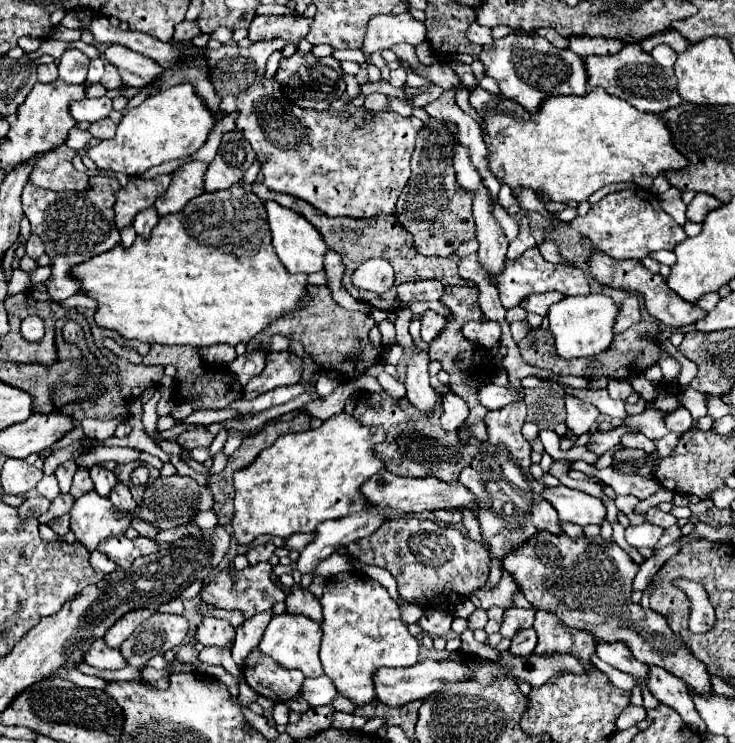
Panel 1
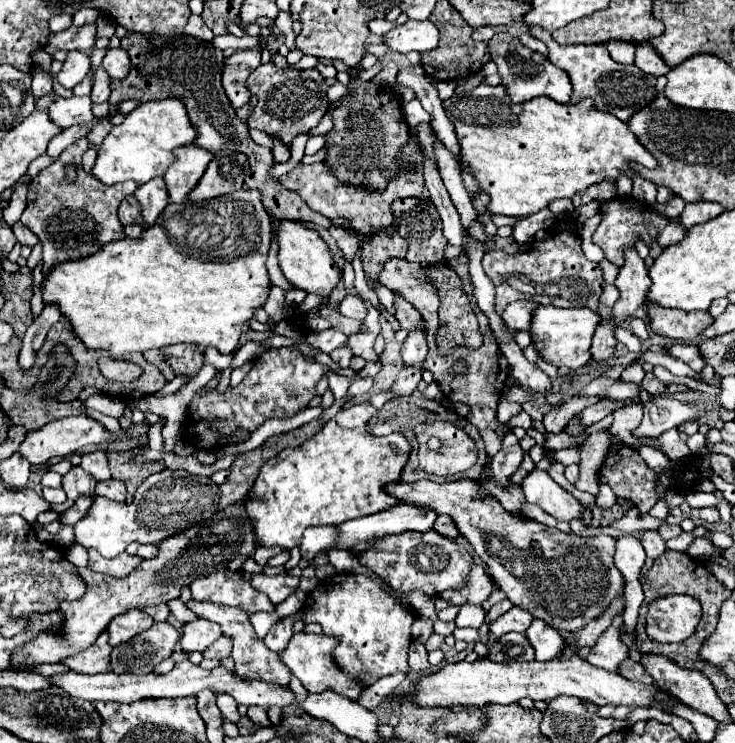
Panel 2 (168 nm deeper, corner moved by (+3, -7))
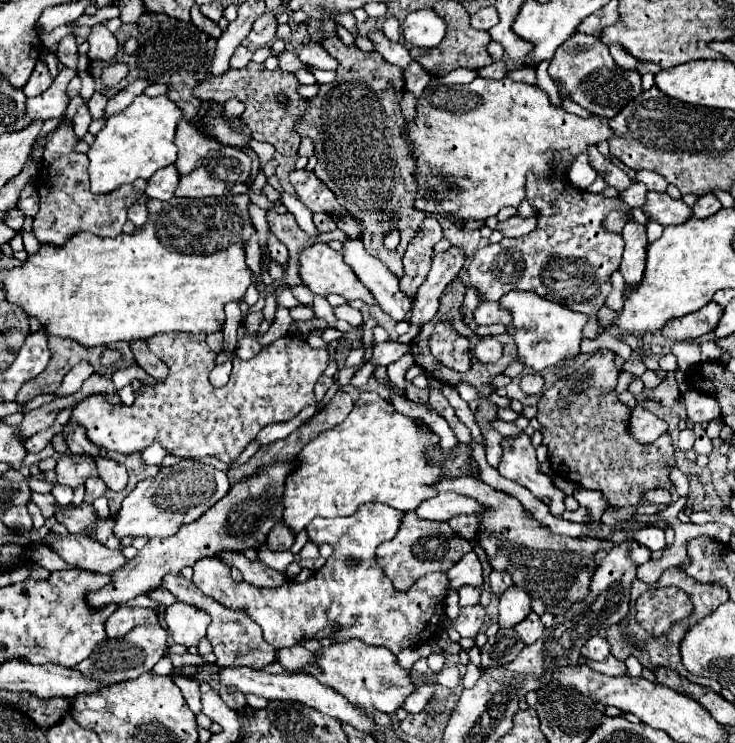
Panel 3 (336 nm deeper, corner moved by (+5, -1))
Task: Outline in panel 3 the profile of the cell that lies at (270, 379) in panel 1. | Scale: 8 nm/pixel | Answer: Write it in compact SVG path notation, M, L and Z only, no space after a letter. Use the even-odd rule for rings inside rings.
M166 333L146 339L150 351L170 367L168 379L158 381L156 387L146 383L146 391L136 395L132 407L114 407L100 395L88 397L72 411L70 421L58 435L66 439L66 433L70 433L74 425L82 425L86 437L106 451L134 453L160 441L170 455L194 459L210 455L230 463L250 441L254 441L262 427L288 421L306 405L318 403L314 385L330 363L328 349L312 349L304 339L286 335L266 345L250 361L234 359L228 385L216 389L208 381L216 353L210 351L204 339L204 335L192 333Z

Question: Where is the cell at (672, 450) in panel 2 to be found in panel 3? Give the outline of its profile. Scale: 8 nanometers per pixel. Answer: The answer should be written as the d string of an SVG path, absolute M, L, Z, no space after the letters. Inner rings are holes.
M692 429L680 431L680 437L678 437L678 449L680 449L680 451L690 451L692 445L694 445L694 431L692 431Z

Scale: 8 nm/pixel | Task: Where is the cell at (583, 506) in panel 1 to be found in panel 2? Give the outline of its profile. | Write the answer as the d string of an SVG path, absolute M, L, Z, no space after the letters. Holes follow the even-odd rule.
M532 469L524 477L522 491L526 495L526 501L540 505L546 513L556 517L558 521L572 521L582 513L582 503L574 495L570 495L566 489L562 489L542 469Z

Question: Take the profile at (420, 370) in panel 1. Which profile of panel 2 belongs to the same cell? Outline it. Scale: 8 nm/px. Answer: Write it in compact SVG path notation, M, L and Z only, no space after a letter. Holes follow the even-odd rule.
M412 329L402 343L402 359L408 367L420 367L424 365L424 355L428 355L426 347L426 331L424 329Z

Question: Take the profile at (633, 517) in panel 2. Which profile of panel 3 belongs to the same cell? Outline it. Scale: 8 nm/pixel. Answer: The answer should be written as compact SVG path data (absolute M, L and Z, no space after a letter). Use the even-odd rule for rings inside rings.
M578 507L576 511L572 511L572 513L564 513L562 515L562 519L568 519L568 521L576 521L576 523L586 523L586 525L590 525L592 523L592 519L590 519L590 511L586 509L586 507Z

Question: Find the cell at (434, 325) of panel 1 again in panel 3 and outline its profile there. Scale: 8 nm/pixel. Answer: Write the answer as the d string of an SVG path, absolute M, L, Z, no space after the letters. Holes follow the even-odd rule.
M348 239L344 243L344 261L352 267L364 287L374 295L384 313L388 313L394 321L404 321L406 313L412 307L410 297L402 293L398 277L376 257L370 257L364 251L362 241Z

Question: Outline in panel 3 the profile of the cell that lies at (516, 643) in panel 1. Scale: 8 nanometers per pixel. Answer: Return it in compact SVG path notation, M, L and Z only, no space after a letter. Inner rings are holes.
M500 629L494 637L488 637L482 647L482 667L506 665L518 657L526 643L514 633L514 629Z

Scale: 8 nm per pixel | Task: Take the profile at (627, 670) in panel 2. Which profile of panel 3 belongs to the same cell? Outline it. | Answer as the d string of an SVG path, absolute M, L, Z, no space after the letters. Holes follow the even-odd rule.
M608 655L604 661L596 663L596 661L588 661L584 657L580 657L580 663L586 663L588 667L592 667L594 671L600 671L600 673L606 673L606 675L612 675L612 677L618 677L618 675L626 675L628 669L624 665L624 661L616 659L614 655Z

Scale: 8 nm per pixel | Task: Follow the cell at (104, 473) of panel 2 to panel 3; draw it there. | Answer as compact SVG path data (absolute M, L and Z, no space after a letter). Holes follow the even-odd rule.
M78 427L72 435L68 435L66 445L68 445L68 449L70 449L74 455L88 455L88 457L94 457L94 459L100 457L100 447L96 447L94 443L90 443L90 441L86 439L82 427Z

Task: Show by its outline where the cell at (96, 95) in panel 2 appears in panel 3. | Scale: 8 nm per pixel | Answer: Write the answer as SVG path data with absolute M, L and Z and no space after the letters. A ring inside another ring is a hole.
M94 93L94 95L90 97L90 101L88 101L88 109L90 109L90 113L92 113L94 119L98 119L98 117L104 115L106 101L108 101L108 99L106 99L106 95L102 95L102 93Z

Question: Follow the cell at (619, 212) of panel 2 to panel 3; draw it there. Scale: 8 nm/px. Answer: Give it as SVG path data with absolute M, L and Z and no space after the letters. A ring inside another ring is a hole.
M612 211L612 213L608 213L608 217L604 221L604 229L610 231L610 233L620 233L622 227L626 225L626 221L630 221L630 215L628 213Z

